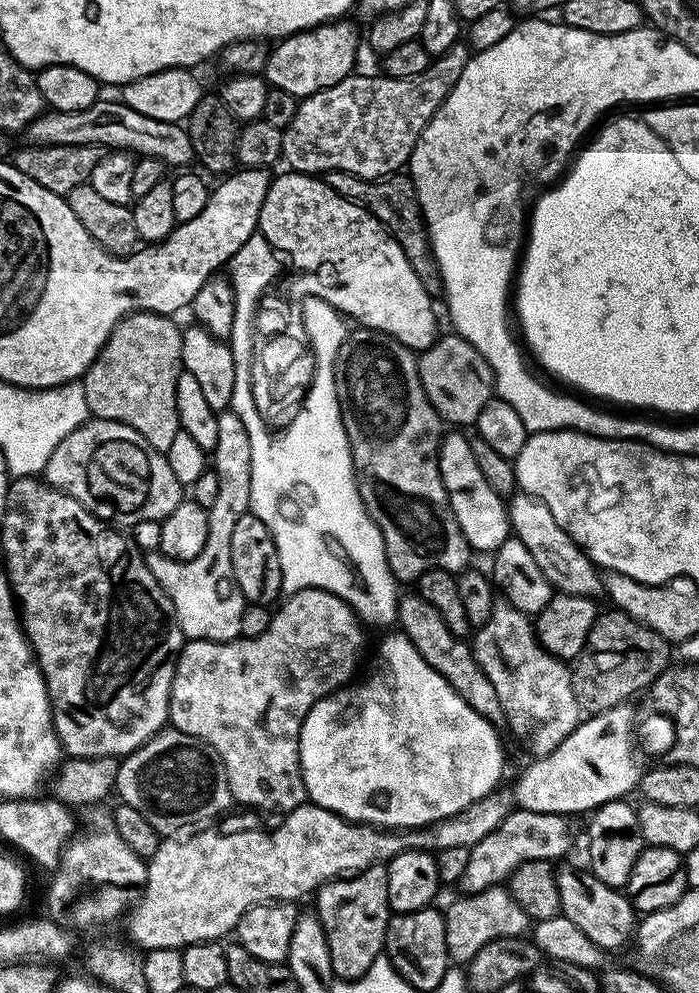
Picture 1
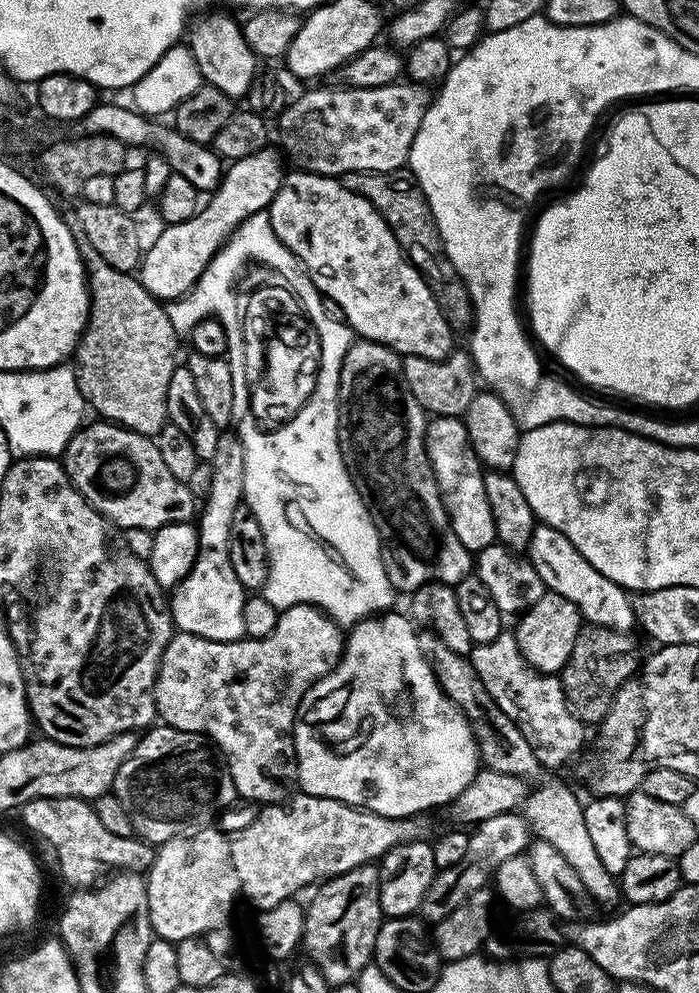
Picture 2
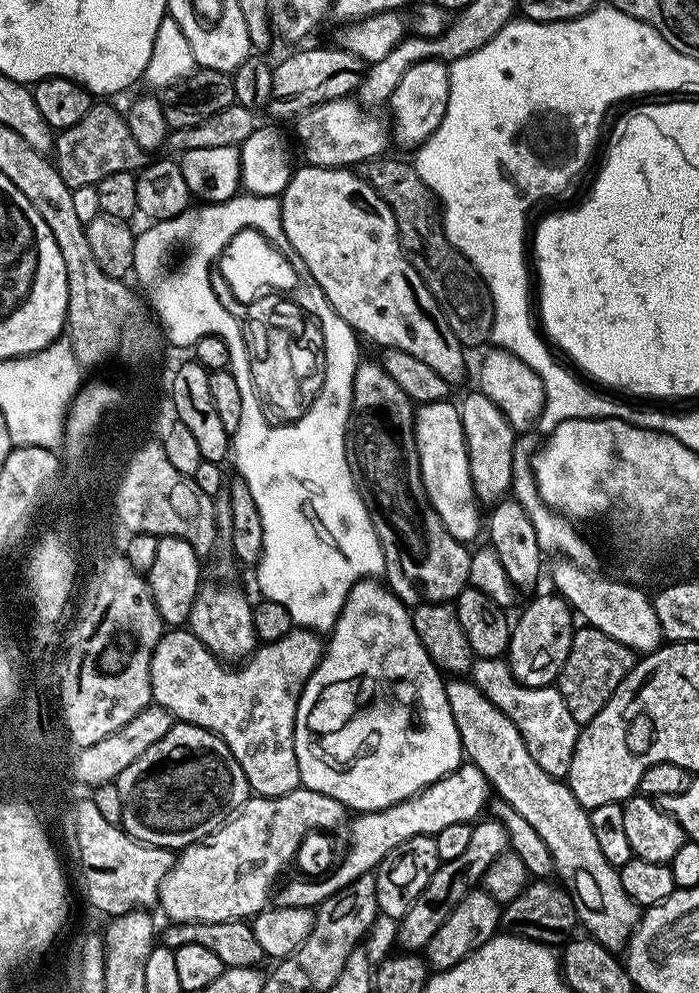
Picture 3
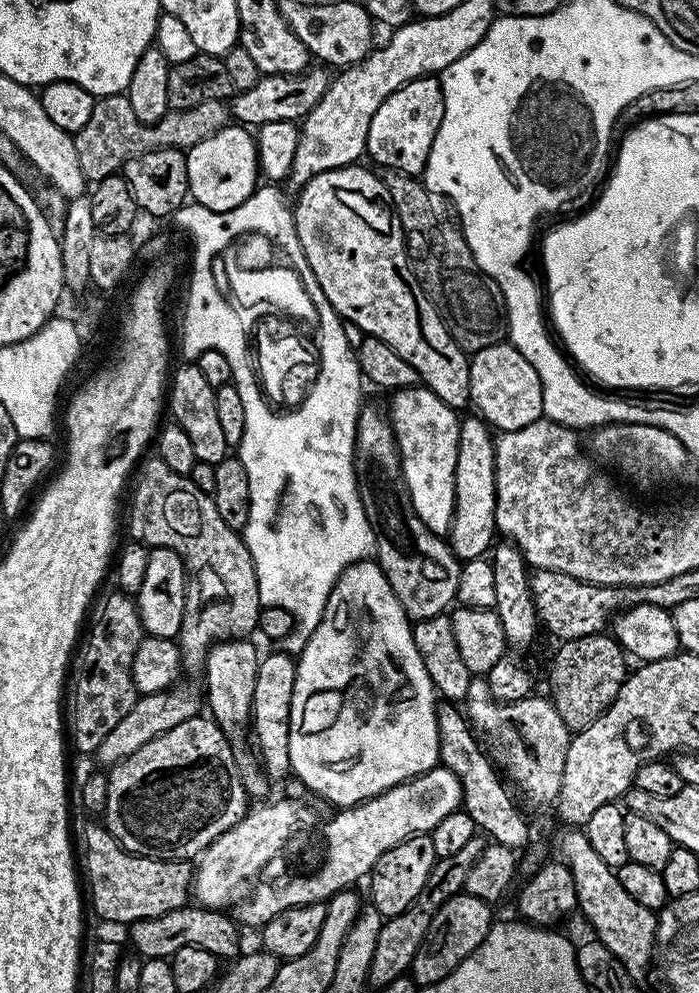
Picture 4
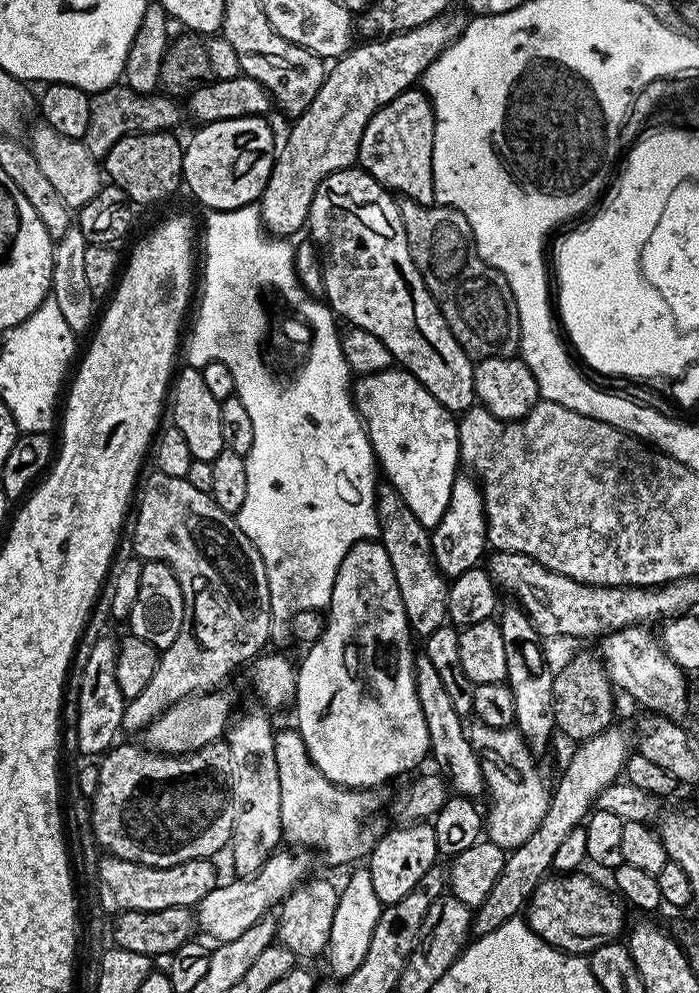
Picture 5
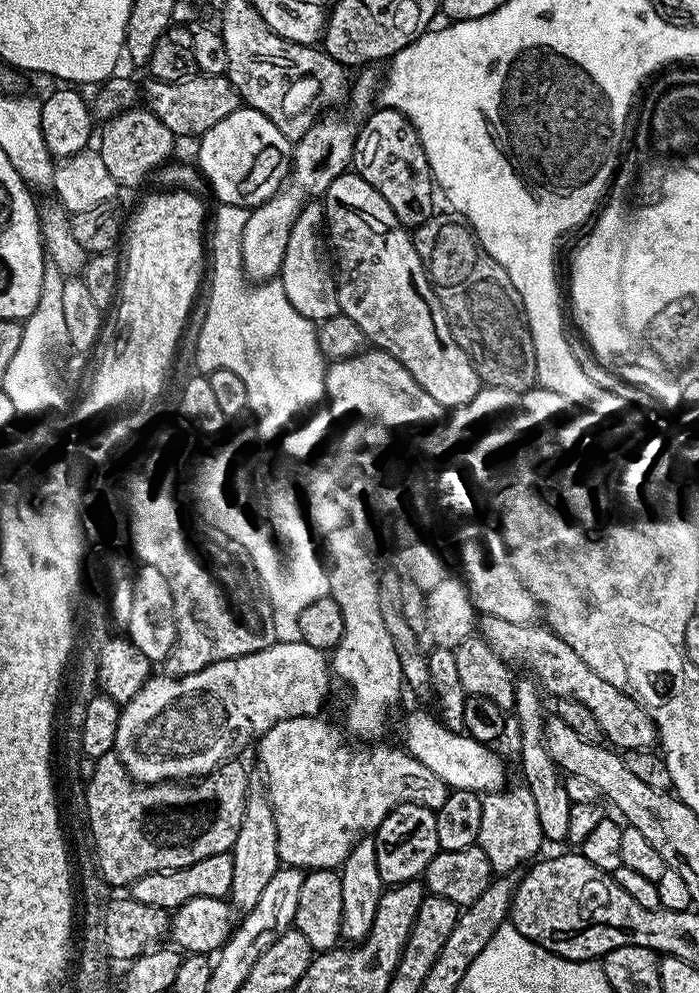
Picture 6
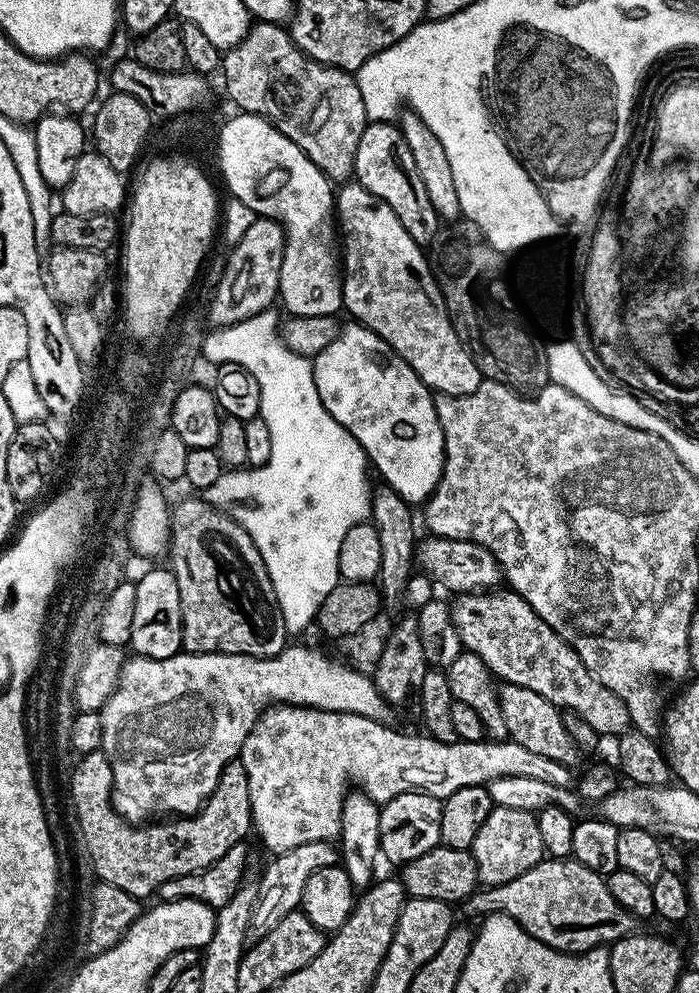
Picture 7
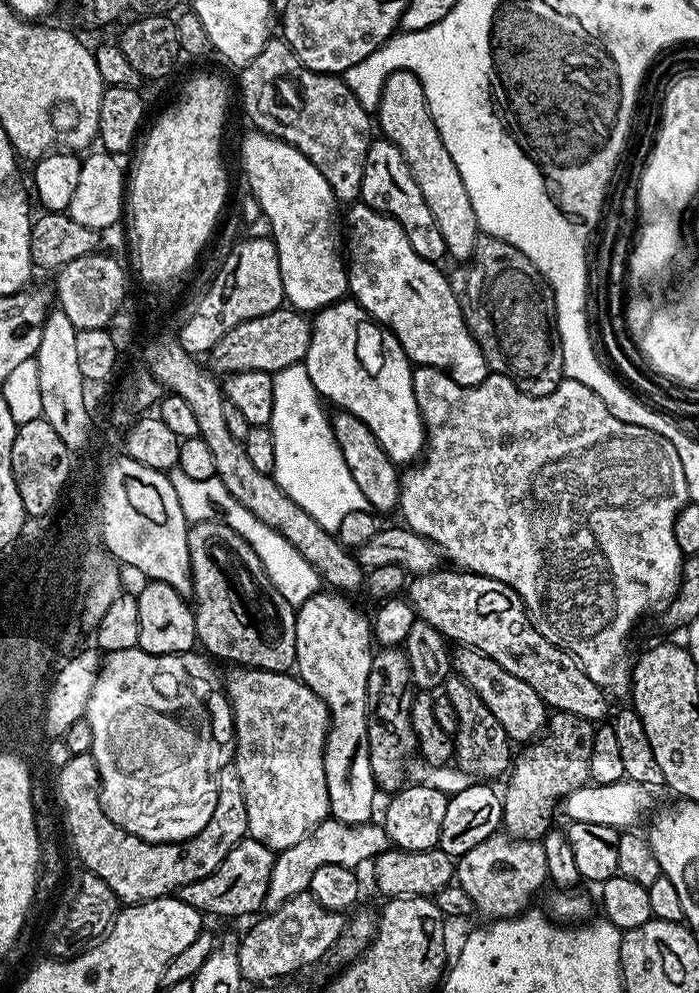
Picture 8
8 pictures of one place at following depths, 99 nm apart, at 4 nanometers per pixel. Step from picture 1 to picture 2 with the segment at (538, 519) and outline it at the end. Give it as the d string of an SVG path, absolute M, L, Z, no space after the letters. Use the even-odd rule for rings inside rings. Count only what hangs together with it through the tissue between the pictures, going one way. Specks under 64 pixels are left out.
M537 523L526 549L527 559L532 561L534 570L538 570L538 578L542 578L545 589L562 594L562 598L570 598L574 606L578 606L581 617L587 623L597 624L603 628L613 628L619 632L632 632L636 624L636 610L629 593L619 588L610 578L598 574L582 554L558 530L549 524Z

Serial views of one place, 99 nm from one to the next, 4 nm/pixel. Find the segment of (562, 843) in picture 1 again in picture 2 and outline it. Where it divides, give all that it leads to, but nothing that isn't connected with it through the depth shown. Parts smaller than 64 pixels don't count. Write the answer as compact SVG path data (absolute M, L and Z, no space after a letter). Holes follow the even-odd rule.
M519 811L503 812L475 825L470 832L470 850L466 850L462 862L437 871L430 890L424 895L419 915L429 925L440 924L446 914L454 914L454 910L458 910L458 906L462 906L462 902L469 900L475 892L485 891L492 875L498 870L498 866L502 866L502 862L506 862L506 858L525 855L533 836L534 832L527 819Z

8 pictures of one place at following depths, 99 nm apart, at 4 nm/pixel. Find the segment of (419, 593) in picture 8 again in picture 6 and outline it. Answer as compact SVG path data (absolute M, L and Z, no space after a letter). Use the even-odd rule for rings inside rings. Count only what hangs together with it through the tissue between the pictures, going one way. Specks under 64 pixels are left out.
M483 615L478 622L478 632L500 658L512 666L520 664L533 674L543 691L556 696L555 699L572 699L582 702L590 714L597 719L603 730L605 741L621 751L651 749L657 743L656 727L642 704L634 702L629 695L623 694L616 686L598 677L594 670L574 653L573 648L560 638L551 627L512 623L494 615Z

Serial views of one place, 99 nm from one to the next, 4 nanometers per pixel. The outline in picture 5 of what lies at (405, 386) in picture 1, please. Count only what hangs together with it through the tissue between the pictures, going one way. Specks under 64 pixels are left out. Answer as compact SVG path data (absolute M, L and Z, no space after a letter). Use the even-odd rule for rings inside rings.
M384 482L376 489L376 513L380 544L390 554L390 566L394 566L394 578L398 582L398 594L402 594L402 606L406 610L408 627L417 637L427 638L448 620L449 581L438 570L432 553L432 537L429 529L414 518L410 506L391 484Z

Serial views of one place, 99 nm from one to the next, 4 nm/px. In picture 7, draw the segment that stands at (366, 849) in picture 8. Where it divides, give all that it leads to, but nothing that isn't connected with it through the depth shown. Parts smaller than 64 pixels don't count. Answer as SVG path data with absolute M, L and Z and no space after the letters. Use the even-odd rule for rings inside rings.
M327 840L318 842L306 842L306 846L294 846L294 850L286 850L271 857L272 861L264 868L264 873L258 876L260 886L260 899L257 900L252 917L250 918L250 927L248 928L249 941L255 942L261 940L286 914L297 911L300 908L300 899L302 890L306 890L306 878L314 870L322 870L322 866L330 866L337 863L338 852L335 847Z

